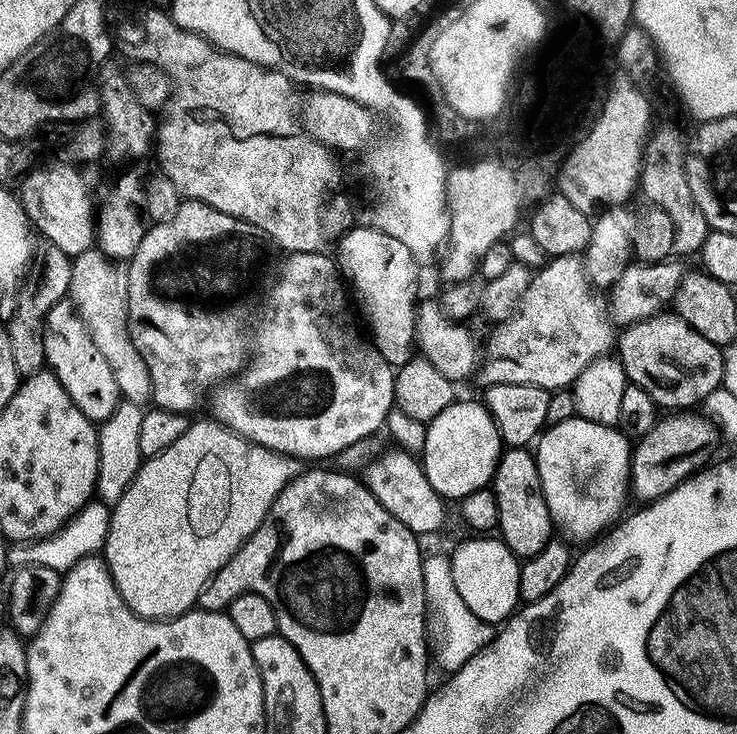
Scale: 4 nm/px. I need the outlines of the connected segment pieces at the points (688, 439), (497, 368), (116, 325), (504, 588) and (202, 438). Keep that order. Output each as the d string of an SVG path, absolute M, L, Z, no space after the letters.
M680 410L675 414L668 414L665 418L657 419L656 425L652 427L645 436L639 437L635 441L630 452L628 461L628 483L631 495L637 496L640 502L651 502L670 494L670 490L678 487L688 476L695 476L701 468L709 463L708 447L715 442L718 437L718 429L707 416L697 414L692 410Z
M579 255L553 256L533 275L532 285L515 316L495 325L488 336L488 345L485 348L483 345L482 359L478 364L481 385L529 384L549 390L564 387L567 389L581 379L585 373L583 371L603 352L608 352L611 348L613 351L618 340L618 328L614 323L609 297L595 287L589 269L584 269L580 259Z
M99 246L88 248L72 260L70 298L86 322L98 350L106 357L121 397L130 404L147 405L151 399L151 384L148 367L132 336L132 325L128 319L130 282L127 267L111 260Z
M472 538L464 540L453 552L450 559L454 586L462 601L482 620L491 626L503 625L505 619L517 611L521 603L519 576L521 565L518 558L499 538Z
M211 418L200 420L197 424L196 421L189 423L186 434L182 434L182 438L178 438L178 442L166 446L166 450L162 450L162 454L149 456L141 463L136 477L132 479L120 501L111 505L110 508L109 530L106 534L102 555L104 561L108 563L108 572L112 576L114 586L126 602L128 609L144 620L173 620L174 617L180 616L184 612L193 611L197 607L200 592L206 586L206 582L215 572L222 570L222 566L226 566L226 562L230 562L232 555L246 543L250 534L254 534L254 530L258 530L258 526L266 518L274 498L278 498L278 494L287 486L288 481L300 476L305 471L305 461L298 460L294 456L282 456L278 452L271 452L270 449L258 446L244 436L238 435L231 428L217 424Z

